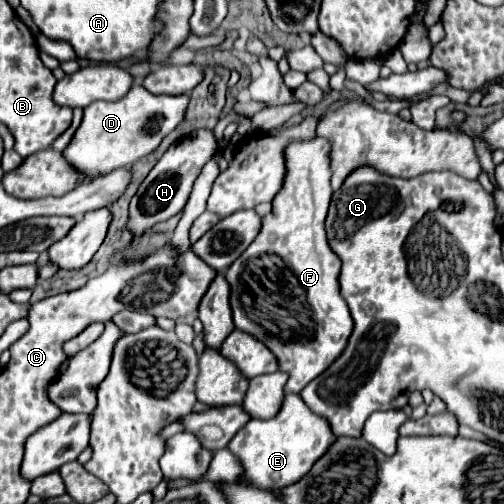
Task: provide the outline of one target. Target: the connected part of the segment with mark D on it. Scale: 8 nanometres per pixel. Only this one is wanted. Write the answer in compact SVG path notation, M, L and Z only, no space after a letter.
M134 84L130 88L130 92L124 98L116 100L116 102L92 102L90 106L86 106L82 124L76 130L74 138L70 140L68 148L62 152L62 156L88 180L98 178L102 174L108 174L108 172L112 172L116 168L122 168L122 166L132 166L136 160L140 160L142 156L156 150L158 144L162 142L162 138L178 126L178 122L184 116L186 106L188 106L188 96L186 94L180 94L180 96L154 96L148 90L140 88L140 84Z

